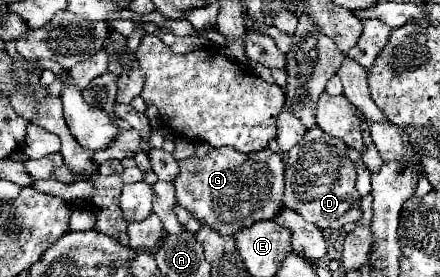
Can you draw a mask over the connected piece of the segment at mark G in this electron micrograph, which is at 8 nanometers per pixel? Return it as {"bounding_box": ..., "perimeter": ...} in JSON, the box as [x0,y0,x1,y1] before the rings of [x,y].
{"bounding_box":[174,147,284,235],"perimeter":[[[220,147],[220,149],[210,149],[206,157],[192,155],[188,159],[182,159],[178,165],[180,165],[180,175],[174,179],[178,203],[186,207],[200,223],[210,225],[222,235],[234,235],[256,221],[274,219],[276,213],[282,209],[280,201],[284,195],[284,163],[282,157],[274,155],[272,149],[268,147],[250,155],[244,155],[234,147]]]}

